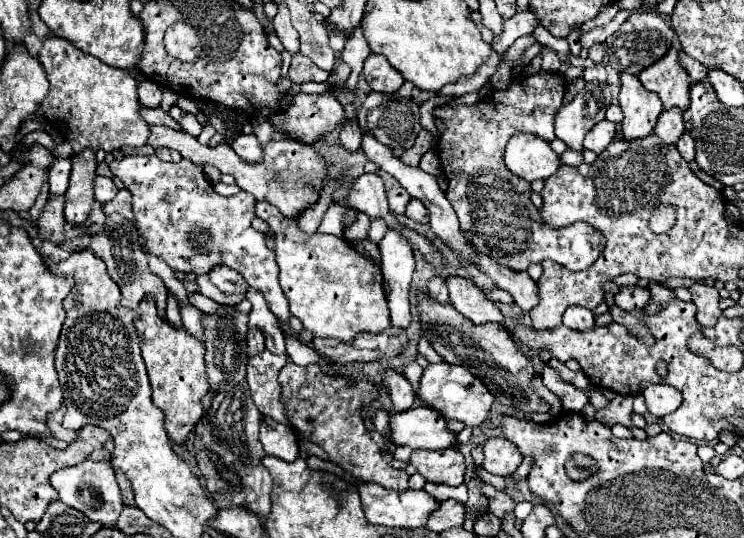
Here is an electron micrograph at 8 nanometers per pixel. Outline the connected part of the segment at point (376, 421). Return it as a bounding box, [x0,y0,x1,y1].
[371,409,390,440]

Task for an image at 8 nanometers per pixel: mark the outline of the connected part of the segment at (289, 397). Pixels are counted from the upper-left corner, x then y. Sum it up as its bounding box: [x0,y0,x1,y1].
[278,363,410,491]

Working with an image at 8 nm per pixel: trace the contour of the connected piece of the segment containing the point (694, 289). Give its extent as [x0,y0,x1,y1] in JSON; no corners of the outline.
[688,283,722,327]

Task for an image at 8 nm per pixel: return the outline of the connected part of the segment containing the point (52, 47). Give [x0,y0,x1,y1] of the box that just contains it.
[38,37,150,153]

